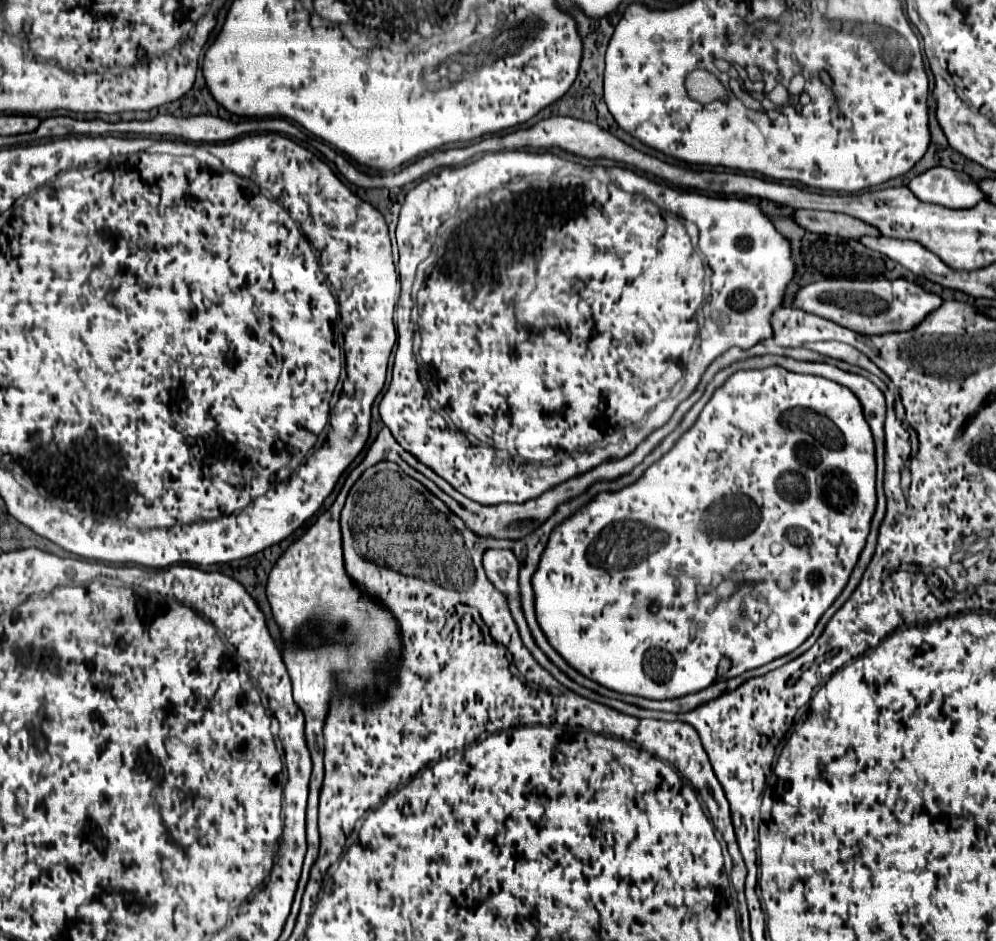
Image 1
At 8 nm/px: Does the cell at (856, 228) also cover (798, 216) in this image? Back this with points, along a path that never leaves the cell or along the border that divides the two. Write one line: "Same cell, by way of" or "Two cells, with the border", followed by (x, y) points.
Same cell, by way of (822, 226)

